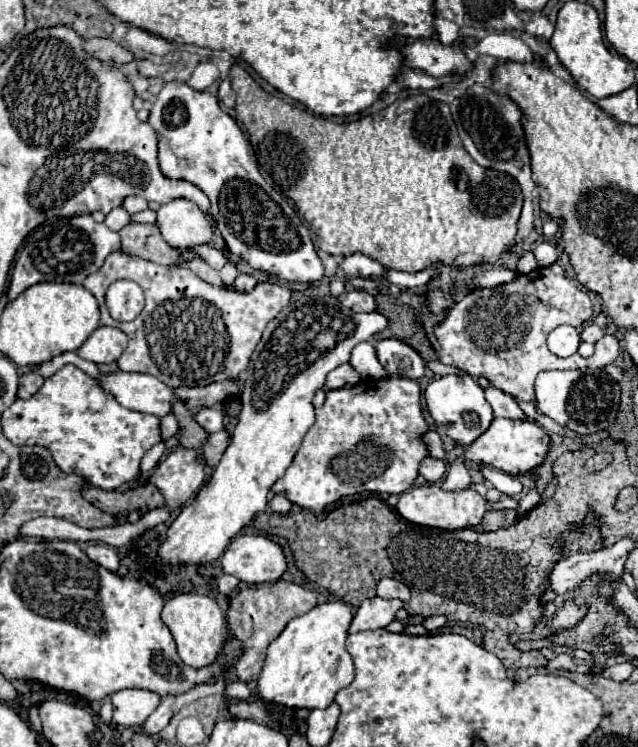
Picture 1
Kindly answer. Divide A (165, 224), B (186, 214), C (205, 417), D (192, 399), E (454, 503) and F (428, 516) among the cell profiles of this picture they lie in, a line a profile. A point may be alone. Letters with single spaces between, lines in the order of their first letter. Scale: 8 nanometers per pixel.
A B
C
D
E F

